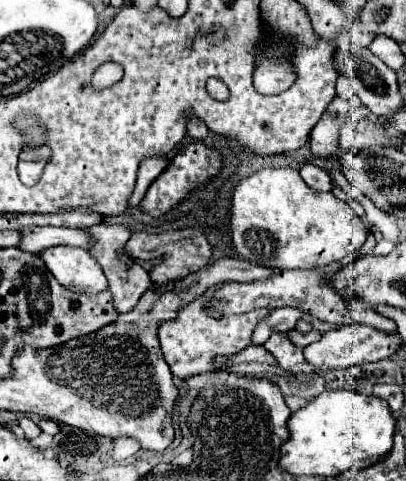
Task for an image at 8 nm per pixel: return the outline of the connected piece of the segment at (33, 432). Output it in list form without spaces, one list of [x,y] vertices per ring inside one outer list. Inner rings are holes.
[[[29,417],[21,419],[21,421],[19,421],[19,427],[25,431],[25,437],[27,437],[27,439],[35,439],[35,437],[41,435],[39,425],[37,425],[33,419],[29,419]]]

